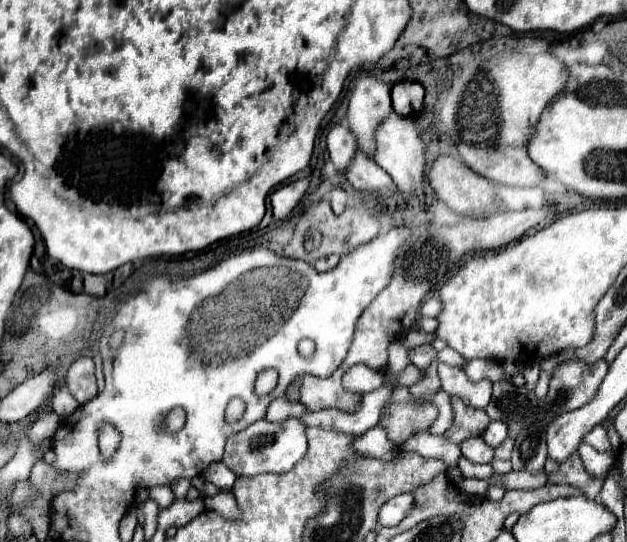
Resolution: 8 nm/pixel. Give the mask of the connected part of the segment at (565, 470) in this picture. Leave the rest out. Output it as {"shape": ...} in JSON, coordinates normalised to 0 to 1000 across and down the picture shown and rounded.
{"shape":[[[915,834],[903,852],[896,852],[893,863],[874,878],[874,889],[880,889],[880,893],[912,893],[912,897],[925,900],[931,908],[931,915],[941,919],[941,923],[947,923],[951,911],[960,900],[960,886],[947,886],[947,882],[938,878],[938,871],[928,860],[922,834]]]}

